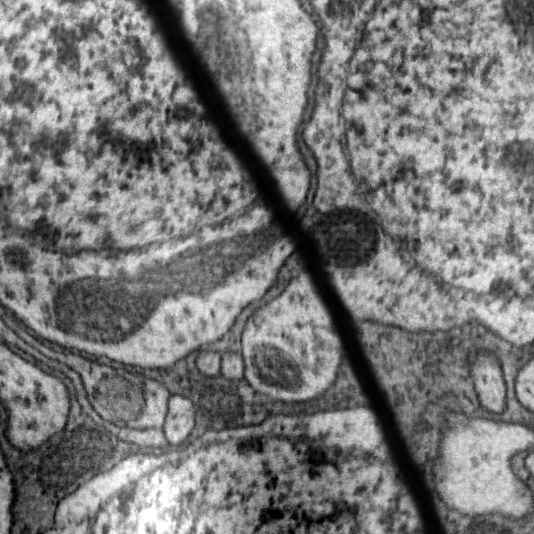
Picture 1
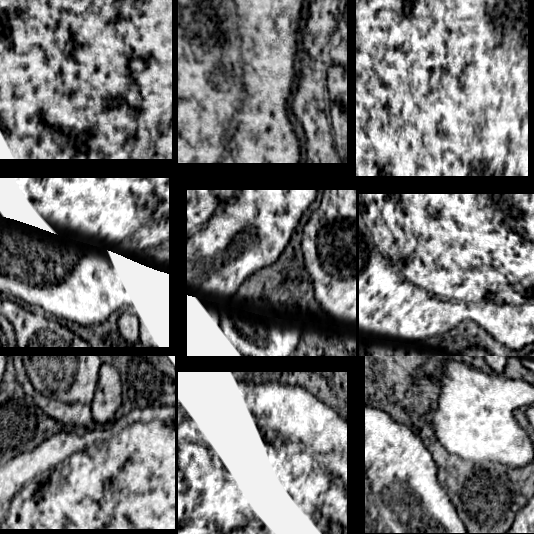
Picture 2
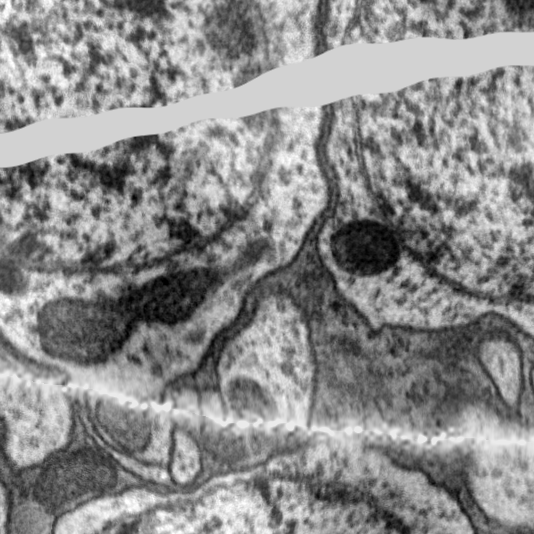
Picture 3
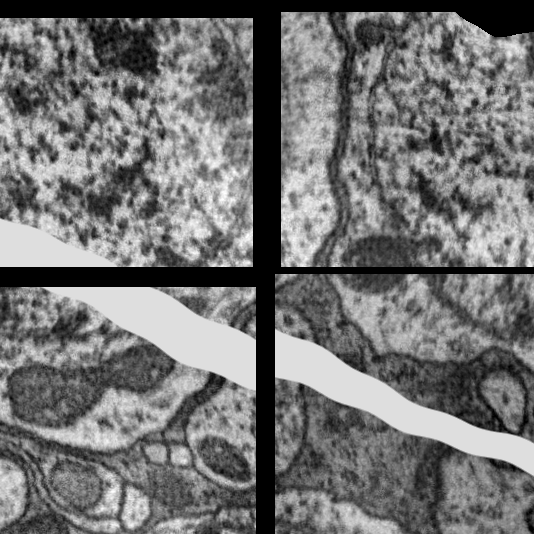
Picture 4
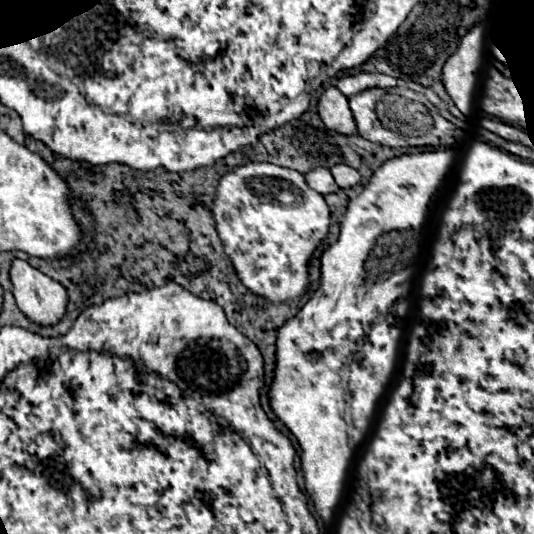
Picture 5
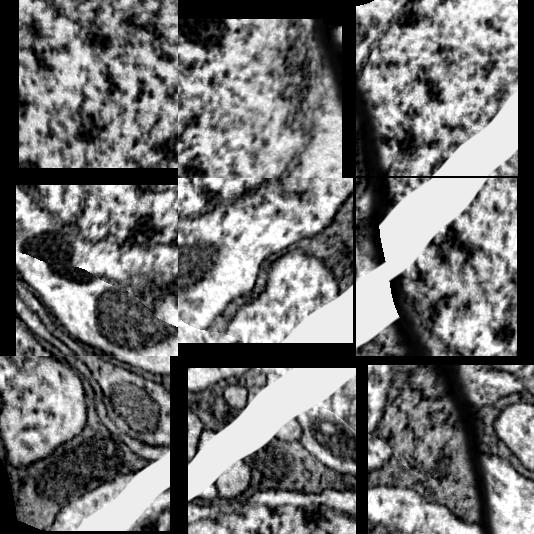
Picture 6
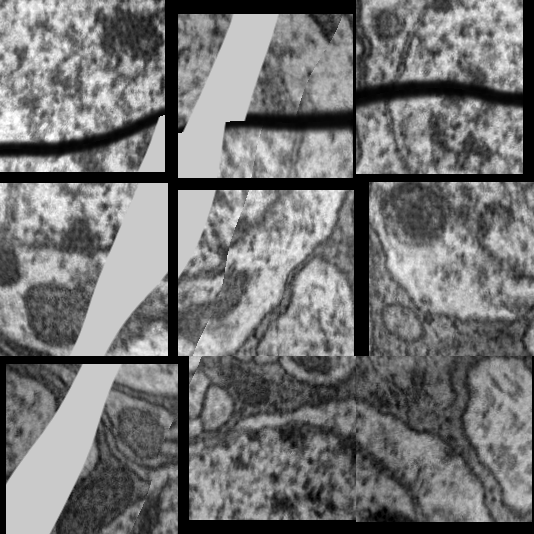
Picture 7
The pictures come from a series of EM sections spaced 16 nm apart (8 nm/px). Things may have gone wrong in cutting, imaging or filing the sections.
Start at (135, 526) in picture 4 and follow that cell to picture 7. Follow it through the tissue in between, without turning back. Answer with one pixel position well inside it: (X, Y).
(219, 407)

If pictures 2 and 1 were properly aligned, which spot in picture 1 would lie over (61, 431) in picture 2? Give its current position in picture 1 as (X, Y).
(137, 452)

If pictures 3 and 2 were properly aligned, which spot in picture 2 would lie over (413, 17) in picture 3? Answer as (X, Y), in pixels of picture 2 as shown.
(396, 36)

